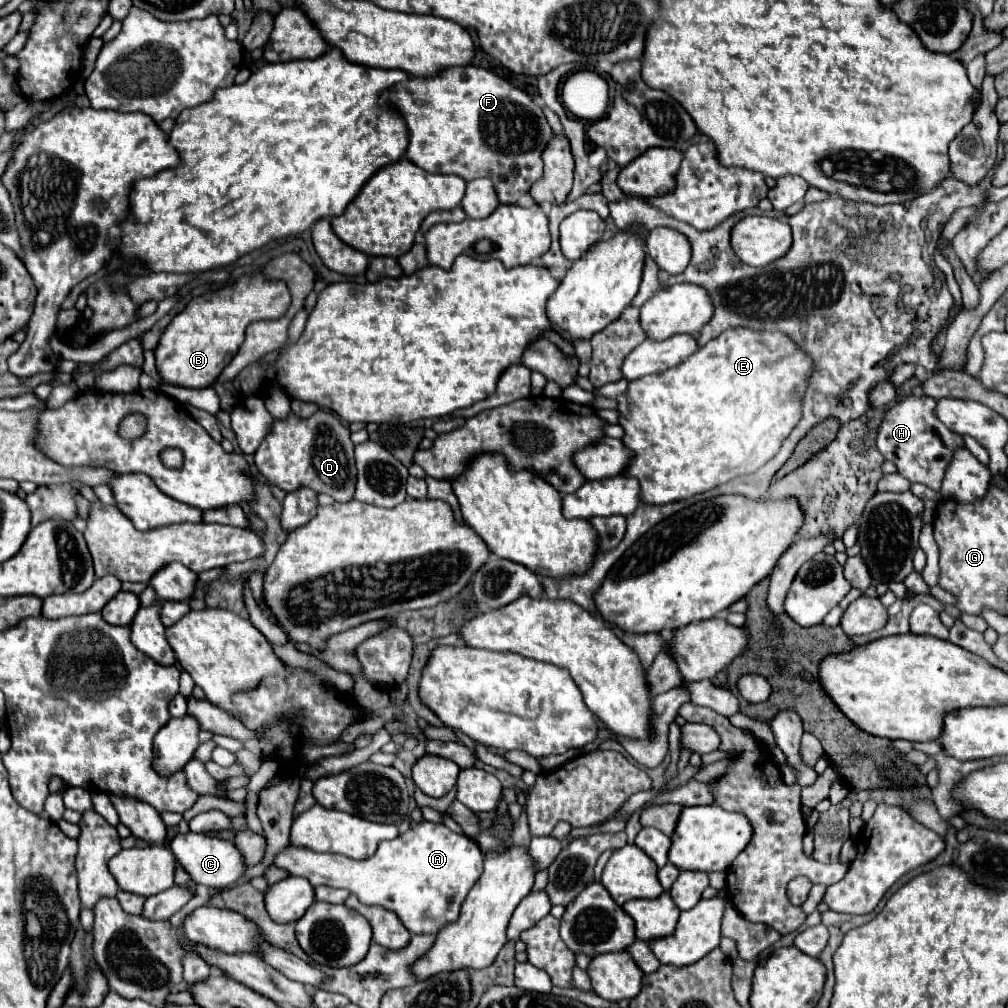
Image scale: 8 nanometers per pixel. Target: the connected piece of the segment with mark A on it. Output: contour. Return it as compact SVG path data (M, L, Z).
M423 821L393 841L381 841L377 853L365 861L287 845L275 855L273 865L285 869L293 877L309 879L313 887L329 885L347 889L365 905L379 905L395 911L411 933L437 933L459 917L461 903L483 873L483 859L473 839L457 835L441 823Z

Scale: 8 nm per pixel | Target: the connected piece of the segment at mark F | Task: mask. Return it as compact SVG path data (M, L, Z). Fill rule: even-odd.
M445 67L426 79L410 76L387 89L383 97L387 103L397 107L397 111L401 111L399 115L405 119L409 131L407 159L427 173L453 173L465 181L487 177L493 181L501 203L517 203L517 199L543 175L541 151L553 137L553 131L541 107L537 107L525 91L483 67Z

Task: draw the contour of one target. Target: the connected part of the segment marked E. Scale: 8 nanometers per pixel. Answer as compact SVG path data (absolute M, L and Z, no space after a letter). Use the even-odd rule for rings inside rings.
M729 329L721 333L717 339L709 341L705 347L697 349L693 355L689 355L685 361L681 361L677 367L671 367L669 371L661 375L647 375L637 381L631 381L627 391L617 395L617 411L619 411L619 425L623 427L623 445L633 453L631 463L625 467L623 475L635 477L641 485L641 501L645 505L667 505L681 499L689 499L697 493L705 493L709 489L715 489L717 485L723 485L735 477L749 475L757 471L761 465L765 465L781 447L783 439L789 435L789 431L797 425L797 419L801 417L801 391L805 391L805 375L809 375L809 359L801 355L801 349L791 341L785 339L781 333L761 333L761 331L745 331L745 329Z

